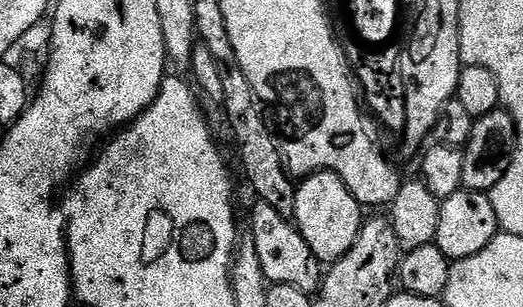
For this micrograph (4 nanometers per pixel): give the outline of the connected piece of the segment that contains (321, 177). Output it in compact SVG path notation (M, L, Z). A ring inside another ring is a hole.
M313 173L298 182L293 224L305 243L309 243L309 251L313 251L316 262L333 263L341 259L341 255L345 255L345 251L353 247L353 239L357 239L364 220L365 213L359 200L351 194L349 187L345 187L336 173Z

